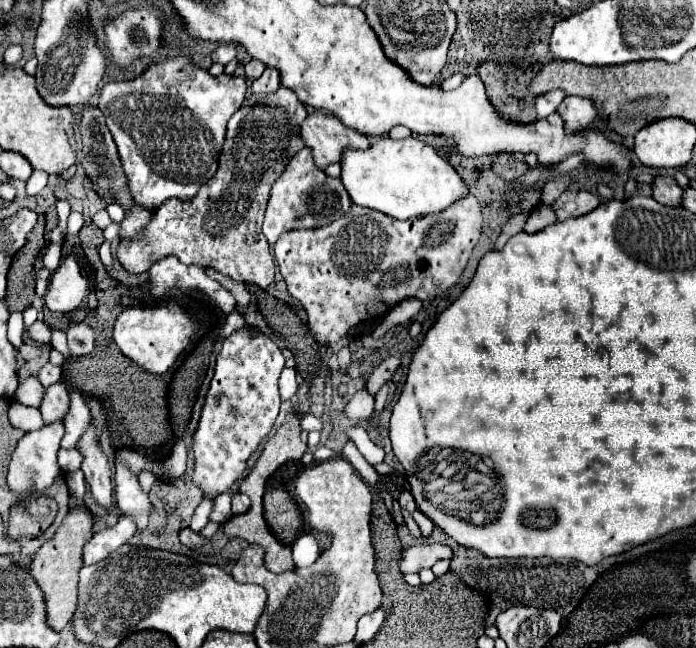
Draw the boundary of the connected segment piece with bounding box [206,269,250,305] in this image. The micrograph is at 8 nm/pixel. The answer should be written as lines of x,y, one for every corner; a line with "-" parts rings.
206,269
206,273
208,273
208,277
216,279
220,285
224,285
224,287
236,297
236,303
238,303
238,305
248,305
250,293
248,293
248,289
246,289
242,283
238,283
238,281
226,277
226,275
220,275
220,273
214,271
214,269

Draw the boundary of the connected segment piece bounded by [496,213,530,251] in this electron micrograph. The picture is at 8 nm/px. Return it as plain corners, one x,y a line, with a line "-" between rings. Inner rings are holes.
518,213
518,215
514,215
514,217
508,219
508,223
502,227
502,233
500,233
498,241
496,241
496,249
498,249
498,251
506,245
506,241
508,241
512,235
516,235
516,233
520,233
520,231
524,229
524,223
526,223
528,217
530,217
530,213

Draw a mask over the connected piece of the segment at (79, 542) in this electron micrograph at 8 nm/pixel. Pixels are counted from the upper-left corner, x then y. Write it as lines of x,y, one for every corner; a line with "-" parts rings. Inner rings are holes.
72,507
68,515
64,517
62,525
56,529
54,537
46,541
36,553
34,561
30,565
32,577
38,581
40,589
44,589
46,601
48,601
48,623
56,631
62,631
66,623
74,617
76,613
76,601
78,601
78,571
82,569
82,547
92,539
94,531
94,515
88,511
88,507

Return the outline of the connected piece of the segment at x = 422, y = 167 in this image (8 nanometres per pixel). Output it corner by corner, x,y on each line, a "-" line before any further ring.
390,137
374,139
364,151
344,147
340,169
340,181
354,205
370,207
396,219
438,213
468,195
468,189
454,167
430,145
414,137
402,141

